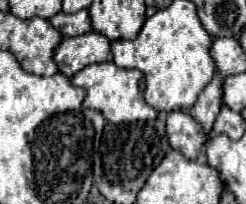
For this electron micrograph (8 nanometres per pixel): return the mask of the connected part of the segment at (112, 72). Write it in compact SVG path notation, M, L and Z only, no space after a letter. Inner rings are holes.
M106 61L106 63L96 63L96 65L84 67L82 71L78 71L72 77L72 83L76 87L86 89L84 105L100 111L106 121L132 123L132 121L150 121L150 119L156 119L156 115L158 115L158 111L144 101L144 91L140 89L142 77L144 75L138 69L120 69L114 65L114 61Z

